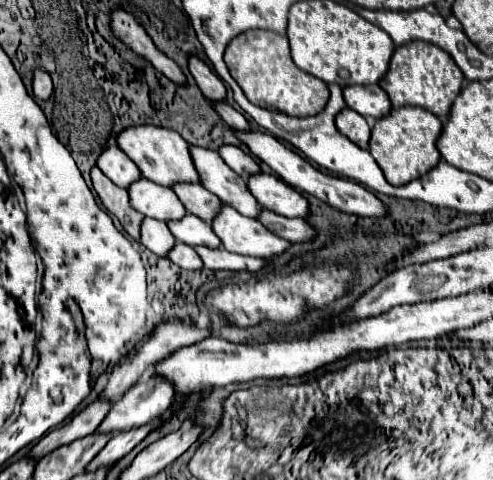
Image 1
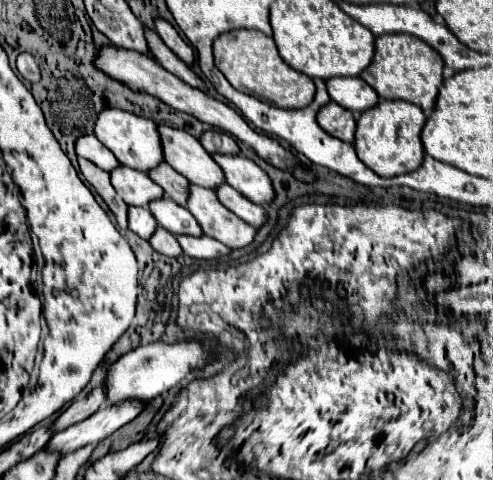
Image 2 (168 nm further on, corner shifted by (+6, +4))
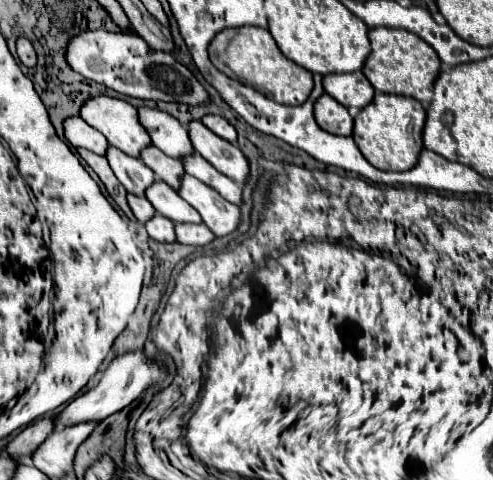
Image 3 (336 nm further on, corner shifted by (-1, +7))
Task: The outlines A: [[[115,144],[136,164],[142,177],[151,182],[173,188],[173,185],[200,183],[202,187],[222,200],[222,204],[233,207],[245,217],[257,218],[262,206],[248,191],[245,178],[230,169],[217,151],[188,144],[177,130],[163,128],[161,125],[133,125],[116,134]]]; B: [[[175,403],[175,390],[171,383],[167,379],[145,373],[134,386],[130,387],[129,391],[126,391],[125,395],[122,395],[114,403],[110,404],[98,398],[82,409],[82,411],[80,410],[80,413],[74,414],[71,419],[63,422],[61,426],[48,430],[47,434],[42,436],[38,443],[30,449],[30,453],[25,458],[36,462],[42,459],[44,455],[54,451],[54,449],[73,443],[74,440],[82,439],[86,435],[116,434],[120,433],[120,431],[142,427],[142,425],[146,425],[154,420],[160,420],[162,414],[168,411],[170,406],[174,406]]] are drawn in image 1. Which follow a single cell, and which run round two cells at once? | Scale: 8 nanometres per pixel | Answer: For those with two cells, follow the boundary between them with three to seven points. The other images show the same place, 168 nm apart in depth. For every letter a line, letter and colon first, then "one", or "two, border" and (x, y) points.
A: two, border (189, 144), (187, 147), (191, 163), (197, 173), (199, 182)
B: two, border (111, 404), (104, 418), (93, 431), (94, 433)

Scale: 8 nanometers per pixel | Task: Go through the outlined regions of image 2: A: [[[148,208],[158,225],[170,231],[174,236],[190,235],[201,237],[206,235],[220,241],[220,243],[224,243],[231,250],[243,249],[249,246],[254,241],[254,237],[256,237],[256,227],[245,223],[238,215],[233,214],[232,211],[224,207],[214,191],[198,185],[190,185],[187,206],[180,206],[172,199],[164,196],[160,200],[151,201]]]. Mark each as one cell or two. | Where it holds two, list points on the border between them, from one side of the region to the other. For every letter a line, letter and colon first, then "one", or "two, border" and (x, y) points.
A: two, border (187, 206), (187, 210), (204, 234)

